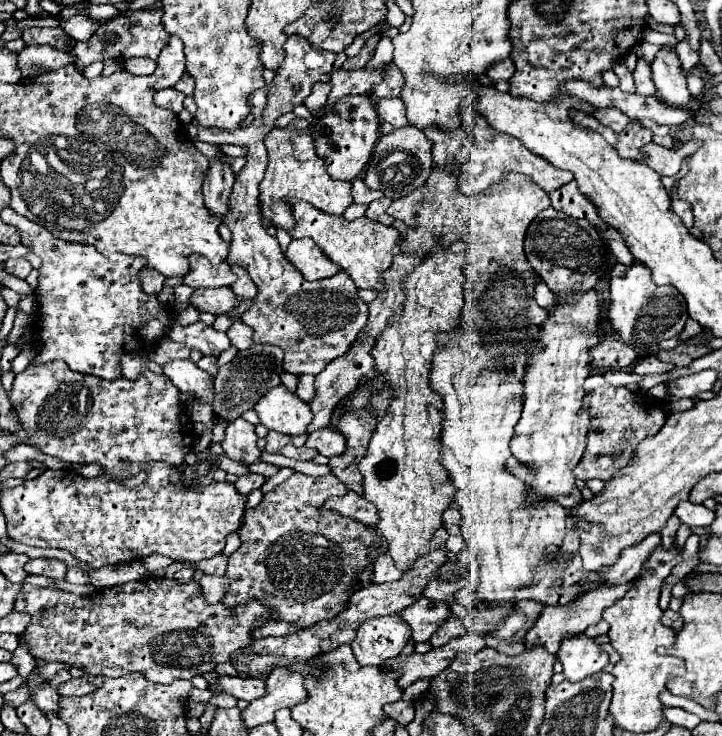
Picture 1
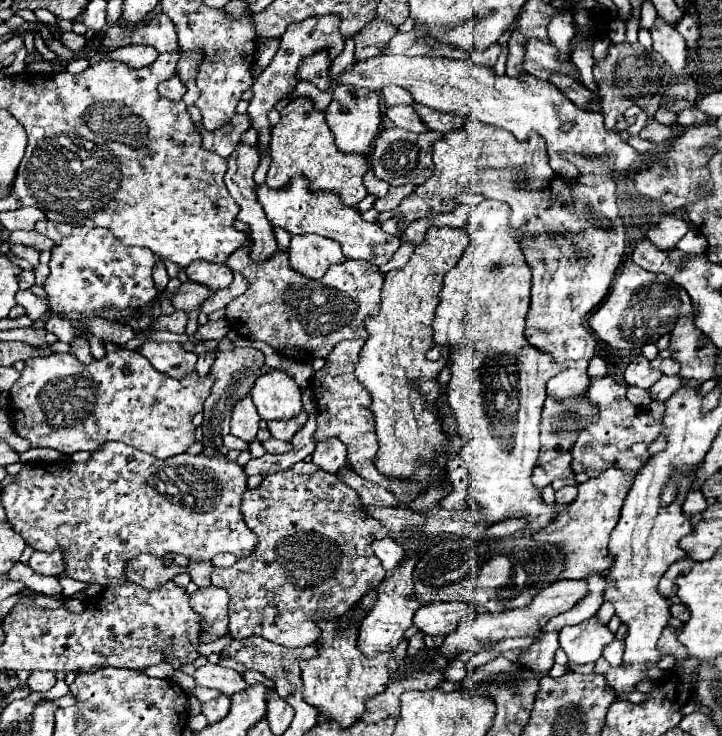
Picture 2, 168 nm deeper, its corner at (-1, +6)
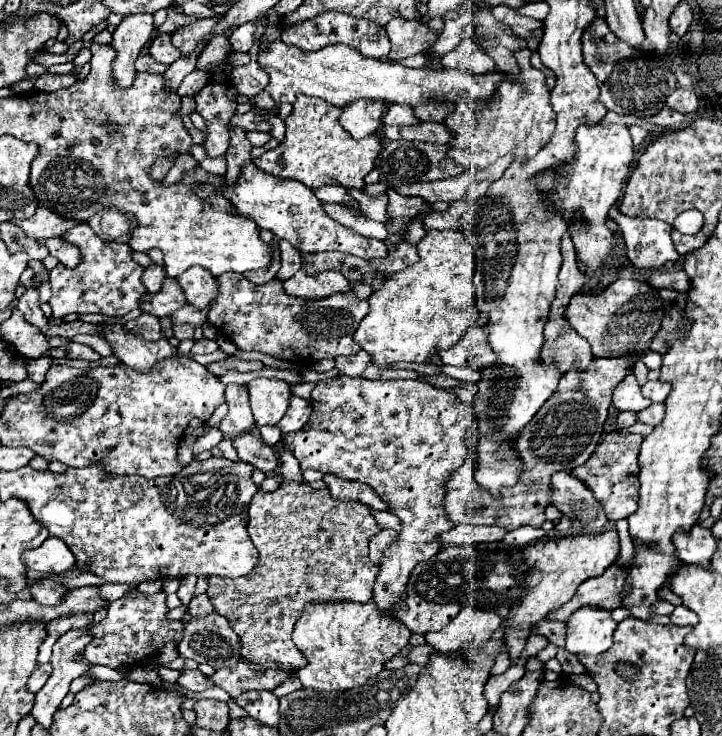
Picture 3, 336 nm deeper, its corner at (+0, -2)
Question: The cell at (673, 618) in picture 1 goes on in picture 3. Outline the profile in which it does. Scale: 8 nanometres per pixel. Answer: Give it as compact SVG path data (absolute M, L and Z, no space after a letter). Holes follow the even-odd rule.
M677 606L669 618L675 626L695 626L697 624L697 614L685 606Z

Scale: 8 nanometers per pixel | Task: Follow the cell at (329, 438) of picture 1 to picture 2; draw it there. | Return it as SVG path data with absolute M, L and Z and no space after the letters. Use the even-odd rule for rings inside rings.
M334 438L316 444L312 462L330 474L338 474L340 468L350 468L350 464L346 462L346 446Z

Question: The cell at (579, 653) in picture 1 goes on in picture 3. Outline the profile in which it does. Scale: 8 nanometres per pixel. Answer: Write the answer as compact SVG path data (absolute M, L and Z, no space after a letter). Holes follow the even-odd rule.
M577 610L567 622L565 650L575 656L599 656L611 648L615 626L605 610Z

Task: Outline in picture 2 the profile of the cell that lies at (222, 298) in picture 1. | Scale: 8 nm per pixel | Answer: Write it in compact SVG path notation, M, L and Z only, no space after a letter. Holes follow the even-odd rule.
M188 280L188 282L182 282L182 284L176 288L176 292L168 294L168 298L170 298L170 302L172 302L172 306L174 306L176 310L190 312L190 310L198 310L200 304L202 304L210 294L214 294L214 292L210 292L210 288L200 286L200 284L196 284L196 282L190 282L190 280Z

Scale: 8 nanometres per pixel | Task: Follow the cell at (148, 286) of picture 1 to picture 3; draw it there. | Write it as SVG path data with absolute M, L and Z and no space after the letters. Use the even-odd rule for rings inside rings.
M151 264L149 268L145 268L145 272L143 272L143 284L145 284L147 292L157 294L157 292L161 290L161 286L163 286L163 280L165 280L165 270L163 270L163 266Z

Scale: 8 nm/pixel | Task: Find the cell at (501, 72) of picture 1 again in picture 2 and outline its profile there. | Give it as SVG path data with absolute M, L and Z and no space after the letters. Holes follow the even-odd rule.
M494 44L494 46L490 46L490 48L482 50L482 52L470 50L470 58L472 58L476 64L480 64L480 66L494 66L498 54L500 54L500 44Z

